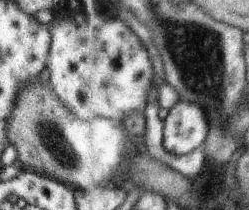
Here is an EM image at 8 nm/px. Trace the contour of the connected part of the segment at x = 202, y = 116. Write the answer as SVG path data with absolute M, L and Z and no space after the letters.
M180 98L164 119L163 144L169 153L184 155L200 147L209 136L209 117L196 102Z

